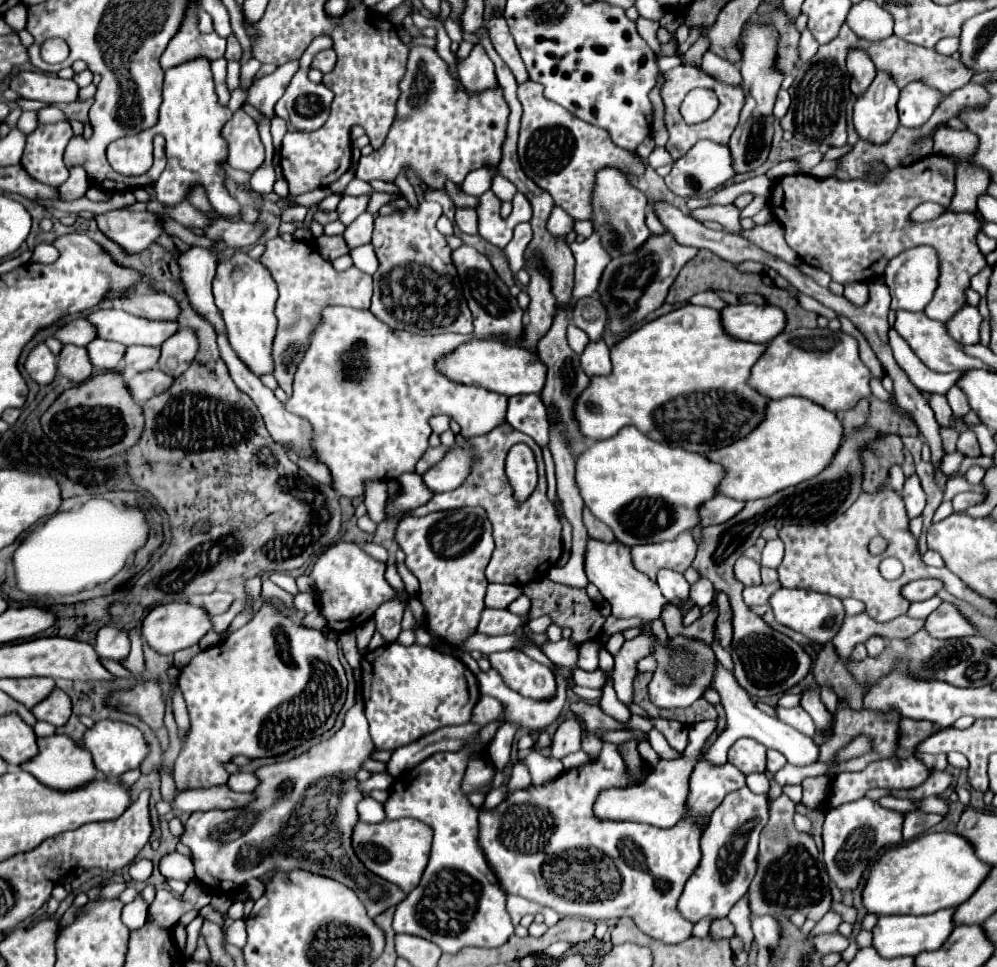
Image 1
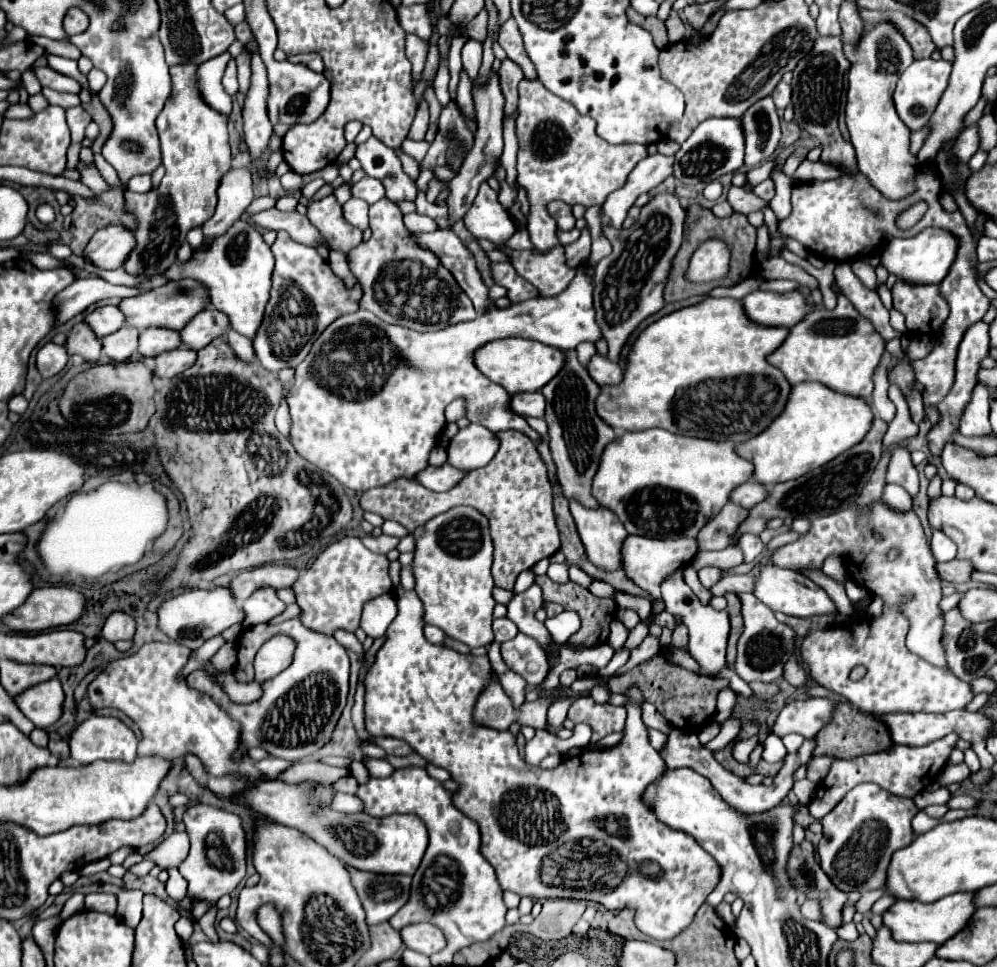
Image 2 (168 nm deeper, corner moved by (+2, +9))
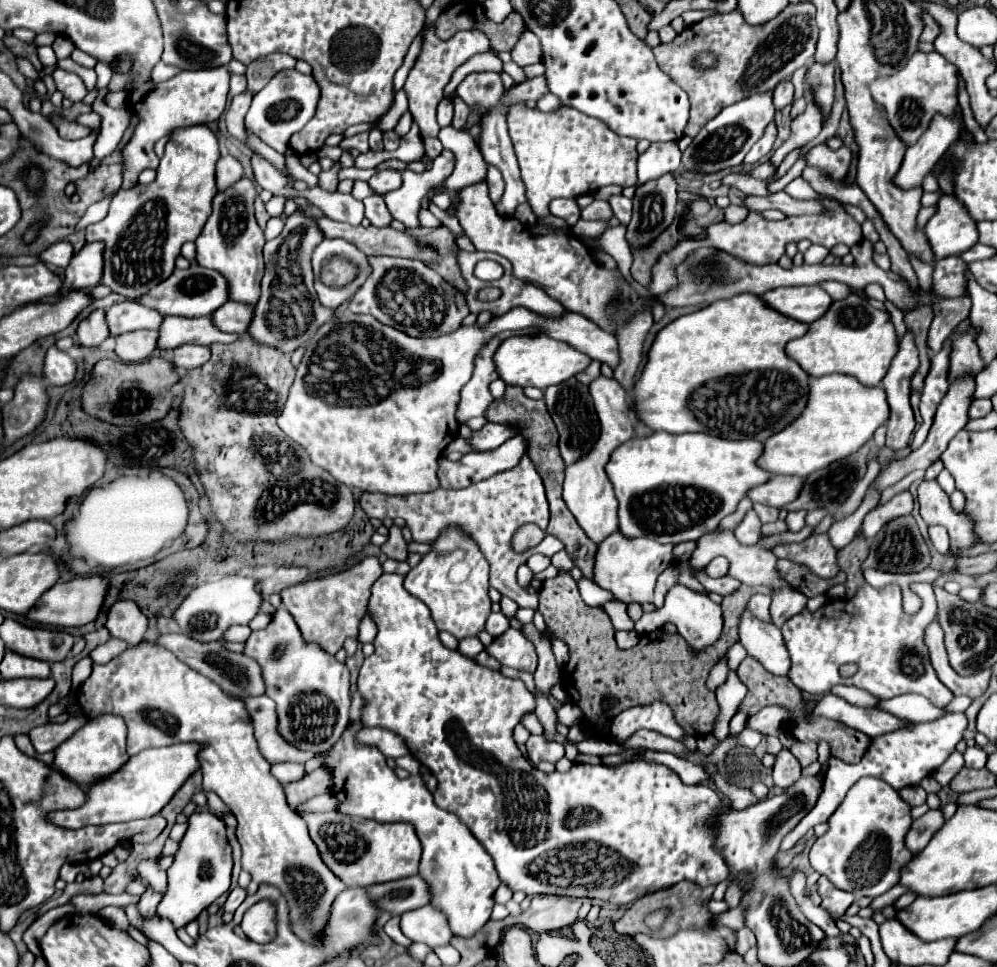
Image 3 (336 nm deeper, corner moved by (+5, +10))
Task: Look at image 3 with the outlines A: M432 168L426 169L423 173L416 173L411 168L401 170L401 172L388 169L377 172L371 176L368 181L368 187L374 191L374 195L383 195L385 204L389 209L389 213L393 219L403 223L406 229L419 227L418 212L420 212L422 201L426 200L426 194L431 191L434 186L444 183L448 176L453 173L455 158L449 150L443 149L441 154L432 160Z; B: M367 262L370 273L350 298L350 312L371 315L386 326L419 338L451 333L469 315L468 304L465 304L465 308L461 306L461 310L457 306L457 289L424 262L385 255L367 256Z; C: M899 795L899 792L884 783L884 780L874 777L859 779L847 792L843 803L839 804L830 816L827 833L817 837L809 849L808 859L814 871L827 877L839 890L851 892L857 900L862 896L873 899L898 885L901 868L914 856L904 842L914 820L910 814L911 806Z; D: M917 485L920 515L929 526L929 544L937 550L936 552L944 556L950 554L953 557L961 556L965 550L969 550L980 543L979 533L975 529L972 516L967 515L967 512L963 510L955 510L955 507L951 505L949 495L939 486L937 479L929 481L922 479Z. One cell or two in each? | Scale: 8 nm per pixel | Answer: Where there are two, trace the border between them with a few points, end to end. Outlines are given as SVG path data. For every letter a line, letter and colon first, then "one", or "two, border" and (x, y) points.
A: two, border (400, 172), (399, 178), (401, 182), (399, 186), (390, 189), (384, 195)
B: one
C: one
D: two, border (929, 526), (938, 524), (946, 530), (949, 539), (949, 551), (951, 553)

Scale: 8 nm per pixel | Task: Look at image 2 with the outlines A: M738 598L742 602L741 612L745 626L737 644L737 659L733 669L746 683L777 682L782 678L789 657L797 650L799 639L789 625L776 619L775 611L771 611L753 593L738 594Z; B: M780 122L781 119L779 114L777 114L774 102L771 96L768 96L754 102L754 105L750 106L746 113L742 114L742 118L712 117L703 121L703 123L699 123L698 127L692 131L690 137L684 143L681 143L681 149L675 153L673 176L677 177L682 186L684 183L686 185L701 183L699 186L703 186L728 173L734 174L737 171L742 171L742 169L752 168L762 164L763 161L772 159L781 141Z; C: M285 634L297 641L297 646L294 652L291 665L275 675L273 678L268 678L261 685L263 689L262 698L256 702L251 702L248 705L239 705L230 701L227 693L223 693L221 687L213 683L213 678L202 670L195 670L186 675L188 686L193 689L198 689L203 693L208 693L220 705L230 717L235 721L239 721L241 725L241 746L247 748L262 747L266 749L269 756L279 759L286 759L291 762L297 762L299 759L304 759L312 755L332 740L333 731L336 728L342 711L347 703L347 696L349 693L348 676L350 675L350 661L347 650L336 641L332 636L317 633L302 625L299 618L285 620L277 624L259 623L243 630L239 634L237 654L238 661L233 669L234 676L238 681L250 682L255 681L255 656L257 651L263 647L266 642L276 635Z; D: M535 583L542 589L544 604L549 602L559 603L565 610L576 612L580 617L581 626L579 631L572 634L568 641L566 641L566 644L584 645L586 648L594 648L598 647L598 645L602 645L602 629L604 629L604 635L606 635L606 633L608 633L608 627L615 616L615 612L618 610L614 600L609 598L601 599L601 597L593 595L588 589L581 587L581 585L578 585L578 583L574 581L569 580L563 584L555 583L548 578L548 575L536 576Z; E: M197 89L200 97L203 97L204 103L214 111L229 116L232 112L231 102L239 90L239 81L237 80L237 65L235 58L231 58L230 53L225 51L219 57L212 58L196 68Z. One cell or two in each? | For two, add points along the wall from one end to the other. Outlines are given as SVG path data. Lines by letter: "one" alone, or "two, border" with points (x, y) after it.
A: one
B: two, border (741, 118), (745, 142), (744, 168)
C: one
D: one
E: two, border (231, 58), (226, 64), (221, 82), (225, 91), (232, 98)

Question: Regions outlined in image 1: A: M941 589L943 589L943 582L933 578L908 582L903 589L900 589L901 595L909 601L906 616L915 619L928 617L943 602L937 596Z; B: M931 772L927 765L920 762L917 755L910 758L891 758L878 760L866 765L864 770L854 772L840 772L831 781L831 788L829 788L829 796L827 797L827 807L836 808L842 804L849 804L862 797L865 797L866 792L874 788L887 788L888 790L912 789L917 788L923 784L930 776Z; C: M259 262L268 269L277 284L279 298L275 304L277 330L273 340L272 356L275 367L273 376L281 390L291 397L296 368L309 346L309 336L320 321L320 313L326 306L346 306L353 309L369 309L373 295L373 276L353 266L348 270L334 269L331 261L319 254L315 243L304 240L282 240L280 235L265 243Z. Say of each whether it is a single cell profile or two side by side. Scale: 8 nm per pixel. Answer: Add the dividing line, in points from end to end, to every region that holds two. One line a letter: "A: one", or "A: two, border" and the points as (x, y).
A: two, border (936, 595), (934, 594), (923, 600), (909, 603)
B: one
C: one

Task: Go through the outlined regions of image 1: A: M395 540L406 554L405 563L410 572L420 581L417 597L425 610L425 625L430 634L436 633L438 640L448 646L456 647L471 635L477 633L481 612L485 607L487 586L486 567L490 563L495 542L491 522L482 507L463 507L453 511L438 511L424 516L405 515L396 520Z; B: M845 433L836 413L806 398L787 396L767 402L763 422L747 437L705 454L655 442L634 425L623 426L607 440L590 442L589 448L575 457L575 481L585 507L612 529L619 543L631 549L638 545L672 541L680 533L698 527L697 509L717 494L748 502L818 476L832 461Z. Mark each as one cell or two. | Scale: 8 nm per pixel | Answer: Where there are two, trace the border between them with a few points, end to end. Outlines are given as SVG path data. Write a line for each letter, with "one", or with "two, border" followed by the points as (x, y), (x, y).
A: one
B: two, border (705, 454), (708, 459), (716, 462), (723, 470), (723, 475), (715, 487), (717, 493)

